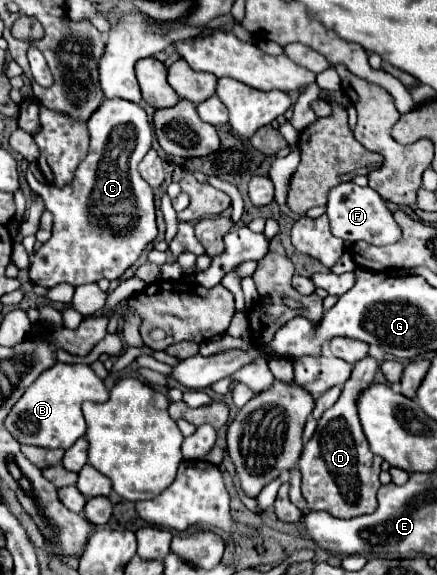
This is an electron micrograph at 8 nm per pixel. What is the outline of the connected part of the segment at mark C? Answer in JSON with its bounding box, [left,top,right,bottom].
[25,98,157,288]

